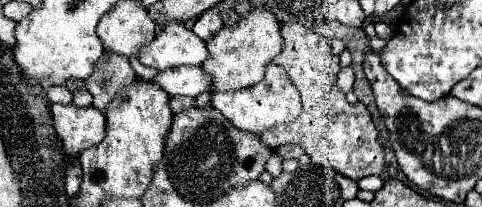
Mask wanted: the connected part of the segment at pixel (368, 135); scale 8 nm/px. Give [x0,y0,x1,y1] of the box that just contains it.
[258,22,386,180]

